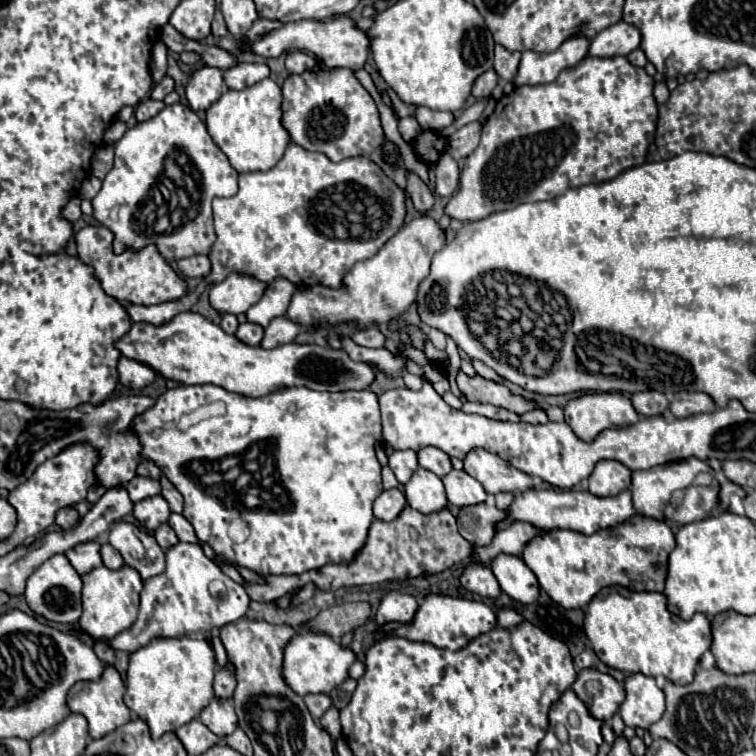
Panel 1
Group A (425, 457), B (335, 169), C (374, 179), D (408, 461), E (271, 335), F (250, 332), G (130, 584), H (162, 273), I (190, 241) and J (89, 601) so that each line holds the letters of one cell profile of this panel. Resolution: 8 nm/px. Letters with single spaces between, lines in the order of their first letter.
A
B C
D
E
F
G J
H
I

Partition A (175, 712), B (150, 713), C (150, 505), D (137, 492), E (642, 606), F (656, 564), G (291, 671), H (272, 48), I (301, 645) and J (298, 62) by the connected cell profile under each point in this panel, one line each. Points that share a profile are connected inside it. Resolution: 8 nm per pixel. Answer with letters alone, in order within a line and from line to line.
A B
C
D
E
F
G I
H
J

